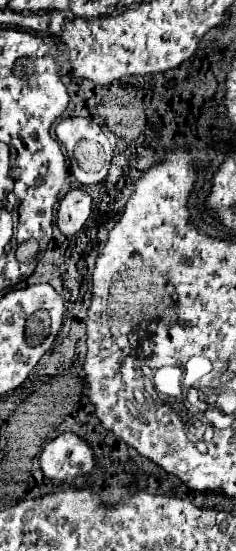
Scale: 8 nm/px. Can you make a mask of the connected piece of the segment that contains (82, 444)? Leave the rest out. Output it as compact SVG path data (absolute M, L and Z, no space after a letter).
M62 433L52 439L42 455L40 467L48 479L70 479L92 473L96 467L92 445L76 433Z

